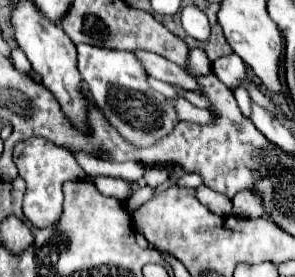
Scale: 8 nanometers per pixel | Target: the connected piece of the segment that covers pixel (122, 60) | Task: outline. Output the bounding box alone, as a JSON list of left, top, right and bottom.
[77,44,179,146]

